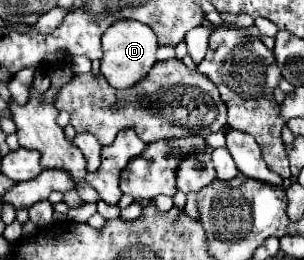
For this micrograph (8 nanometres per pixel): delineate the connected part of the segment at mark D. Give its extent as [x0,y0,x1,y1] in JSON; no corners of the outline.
[100,20,158,90]

